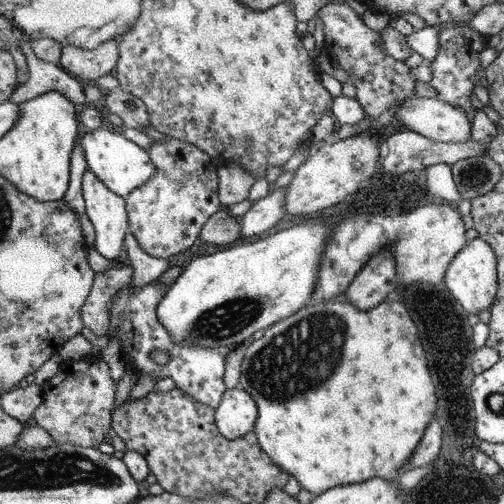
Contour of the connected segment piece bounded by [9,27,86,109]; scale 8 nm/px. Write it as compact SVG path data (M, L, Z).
M17 27L13 28L12 33L21 43L20 48L26 56L29 78L26 83L17 85L9 98L10 101L18 105L54 90L66 96L78 109L86 106L86 97L80 80L65 72L59 64L40 60L27 41L29 39Z

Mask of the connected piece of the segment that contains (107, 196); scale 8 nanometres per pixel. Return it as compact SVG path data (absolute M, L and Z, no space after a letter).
M90 170L84 172L82 180L82 194L85 202L85 209L90 222L95 230L95 249L108 260L118 258L118 254L125 247L126 234L128 234L128 220L125 209L126 202L122 196L114 194L107 186L104 186Z

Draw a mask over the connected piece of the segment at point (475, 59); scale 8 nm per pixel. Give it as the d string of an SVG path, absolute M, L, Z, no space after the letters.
M450 23L448 28L442 28L442 32L438 34L438 54L434 58L434 62L430 62L432 70L432 79L429 84L432 85L437 93L436 98L440 102L448 102L456 108L462 108L470 120L470 124L474 121L476 109L471 104L474 99L474 88L482 86L480 79L484 75L485 69L481 65L480 53L486 50L488 38L482 36L476 28L470 28L469 23Z

